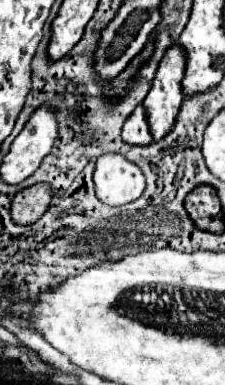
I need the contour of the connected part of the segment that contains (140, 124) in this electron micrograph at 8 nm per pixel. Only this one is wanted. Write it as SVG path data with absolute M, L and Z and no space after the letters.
M137 106L137 110L127 118L123 126L123 142L131 146L149 146L153 142L143 106Z

